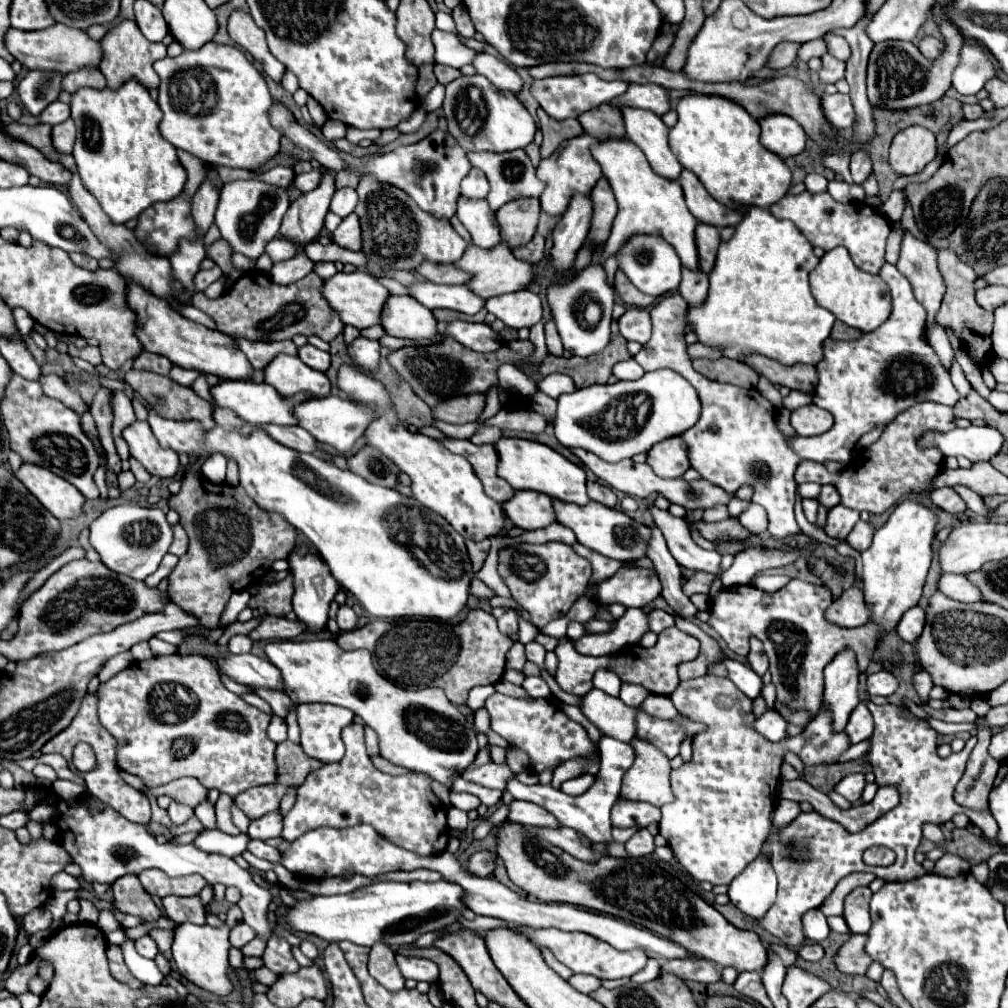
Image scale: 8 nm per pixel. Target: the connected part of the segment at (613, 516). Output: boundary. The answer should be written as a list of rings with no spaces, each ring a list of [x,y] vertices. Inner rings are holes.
[[[552,499],[552,505],[554,505],[556,521],[562,523],[564,527],[572,529],[578,543],[582,543],[584,547],[588,547],[604,557],[622,561],[622,563],[634,561],[644,555],[648,539],[650,539],[650,529],[646,525],[630,519],[622,511],[604,507],[602,503],[596,503],[596,501],[588,501],[584,507],[580,507],[576,503],[560,503],[560,499]]]

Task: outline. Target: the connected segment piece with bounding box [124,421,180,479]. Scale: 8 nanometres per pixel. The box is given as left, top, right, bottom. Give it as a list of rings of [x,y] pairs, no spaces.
[[[136,421],[128,429],[124,429],[124,439],[130,447],[130,455],[138,459],[150,475],[156,475],[160,479],[170,479],[178,473],[180,469],[178,455],[158,445],[146,421]]]

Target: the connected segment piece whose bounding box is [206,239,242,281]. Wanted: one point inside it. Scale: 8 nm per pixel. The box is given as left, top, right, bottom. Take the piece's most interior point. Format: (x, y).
(218, 251)

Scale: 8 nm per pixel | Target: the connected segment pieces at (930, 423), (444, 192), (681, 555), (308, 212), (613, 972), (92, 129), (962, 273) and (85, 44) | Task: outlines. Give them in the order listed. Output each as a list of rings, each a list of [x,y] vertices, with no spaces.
[[[916,403],[908,411],[900,413],[888,427],[882,437],[864,449],[846,465],[846,469],[838,473],[830,473],[824,465],[804,461],[794,473],[794,481],[800,483],[820,483],[834,485],[840,493],[840,503],[848,509],[868,511],[870,515],[882,515],[892,505],[898,505],[908,495],[926,495],[930,493],[932,479],[940,473],[944,465],[944,455],[940,451],[920,451],[918,441],[926,431],[950,431],[954,429],[954,413],[952,407],[944,407],[940,403]]]
[[[438,129],[426,139],[422,139],[420,143],[408,147],[396,147],[390,153],[376,155],[352,171],[356,171],[358,177],[372,177],[380,183],[402,189],[408,197],[416,201],[416,205],[422,211],[430,213],[436,219],[450,219],[456,213],[460,183],[470,169],[472,165],[468,163],[464,149],[456,143],[456,139],[452,139],[452,135]]]
[[[650,507],[652,517],[656,527],[662,531],[668,549],[672,553],[672,557],[678,561],[680,567],[692,569],[692,571],[706,571],[706,573],[720,573],[720,561],[722,555],[718,555],[716,551],[704,551],[700,549],[692,537],[690,537],[690,529],[686,525],[684,519],[672,517],[668,511]]]
[[[324,169],[324,179],[320,187],[300,195],[288,207],[280,225],[280,237],[288,239],[296,247],[314,241],[322,231],[322,223],[328,213],[328,203],[332,199],[332,193],[334,193],[334,179]]]
[[[518,927],[532,943],[538,947],[548,947],[554,957],[570,967],[574,973],[586,973],[594,975],[598,979],[622,979],[622,977],[632,977],[636,971],[640,971],[646,965],[646,955],[644,951],[632,949],[632,951],[616,951],[614,947],[608,947],[608,943],[600,943],[600,939],[592,939],[592,935],[584,933],[566,933],[560,929],[524,929]]]
[[[128,81],[118,91],[80,89],[72,95],[72,119],[78,129],[72,153],[78,165],[78,173],[112,223],[126,223],[130,219],[136,219],[150,205],[158,201],[170,201],[182,193],[182,187],[186,183],[186,169],[178,161],[176,147],[168,143],[158,131],[158,123],[162,121],[158,103],[138,81]]]
[[[944,249],[944,251],[938,251],[938,265],[940,265],[940,271],[944,275],[944,281],[946,281],[946,295],[944,295],[944,303],[936,315],[936,323],[944,329],[952,329],[960,341],[960,345],[966,347],[966,351],[970,351],[978,361],[990,361],[992,359],[992,339],[990,339],[990,333],[992,333],[992,319],[994,315],[984,311],[978,303],[976,303],[976,287],[974,287],[974,281],[978,279],[976,271],[962,263],[958,259],[956,253]]]
[[[54,23],[48,29],[30,31],[30,33],[8,29],[6,47],[28,69],[52,69],[52,71],[60,71],[60,73],[72,73],[72,71],[86,69],[86,67],[98,69],[100,61],[102,61],[100,41],[90,39],[88,33],[84,33],[80,29],[72,29],[72,27],[60,25],[60,23]]]

